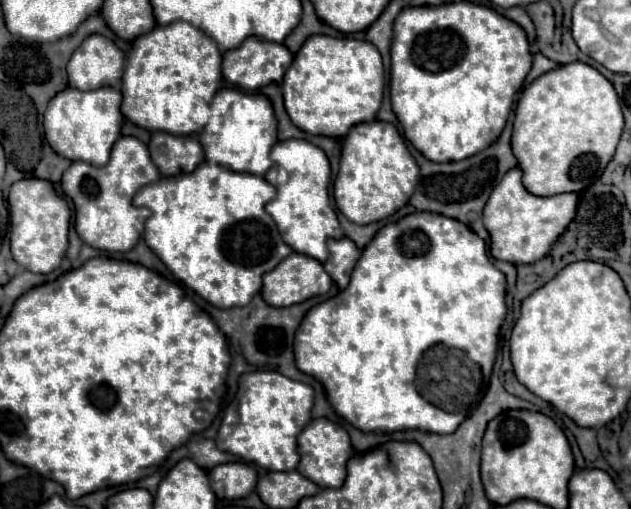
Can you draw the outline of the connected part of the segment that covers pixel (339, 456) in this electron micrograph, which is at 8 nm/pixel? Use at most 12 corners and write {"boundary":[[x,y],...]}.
{"boundary":[[314,419],[298,437],[298,471],[344,485],[354,453],[344,427]]}

